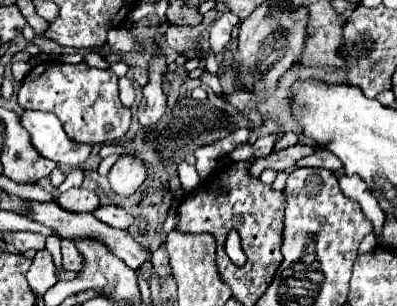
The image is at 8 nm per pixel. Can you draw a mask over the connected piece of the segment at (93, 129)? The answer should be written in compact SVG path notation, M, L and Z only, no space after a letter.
M41 62L23 80L17 100L23 110L53 112L61 120L67 136L75 142L117 142L125 136L131 124L131 110L125 108L119 100L117 80L119 76L115 72L97 70L85 62L75 66L61 62Z

